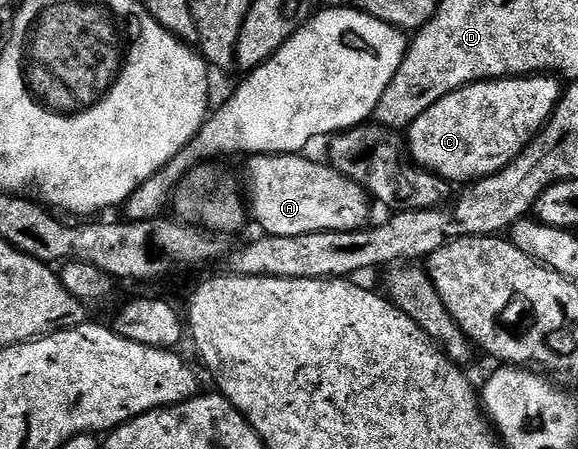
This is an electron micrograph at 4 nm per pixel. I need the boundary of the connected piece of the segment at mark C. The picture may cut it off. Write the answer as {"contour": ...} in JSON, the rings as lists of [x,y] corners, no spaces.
{"contour":[[[543,75],[484,80],[460,87],[432,105],[407,128],[409,158],[452,183],[468,183],[493,175],[526,145],[526,133],[520,129],[512,131],[514,127],[522,127],[520,123],[544,126],[551,119],[562,94],[559,83],[555,76]]]}

